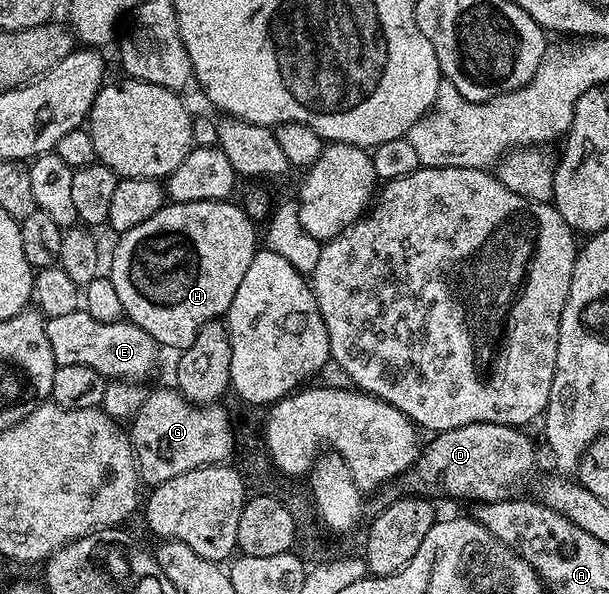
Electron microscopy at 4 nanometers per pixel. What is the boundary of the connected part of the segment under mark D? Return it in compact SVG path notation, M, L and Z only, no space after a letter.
M466 423L466 427L454 427L453 429L446 429L435 434L436 437L432 442L423 446L422 452L416 459L415 465L410 466L406 472L400 474L399 484L404 484L409 494L412 495L432 495L428 493L436 493L441 489L444 493L449 493L452 497L473 497L473 502L483 503L485 501L507 501L509 499L516 499L521 496L520 491L532 476L536 473L536 445L527 437L523 428L514 425L503 425L502 423Z

